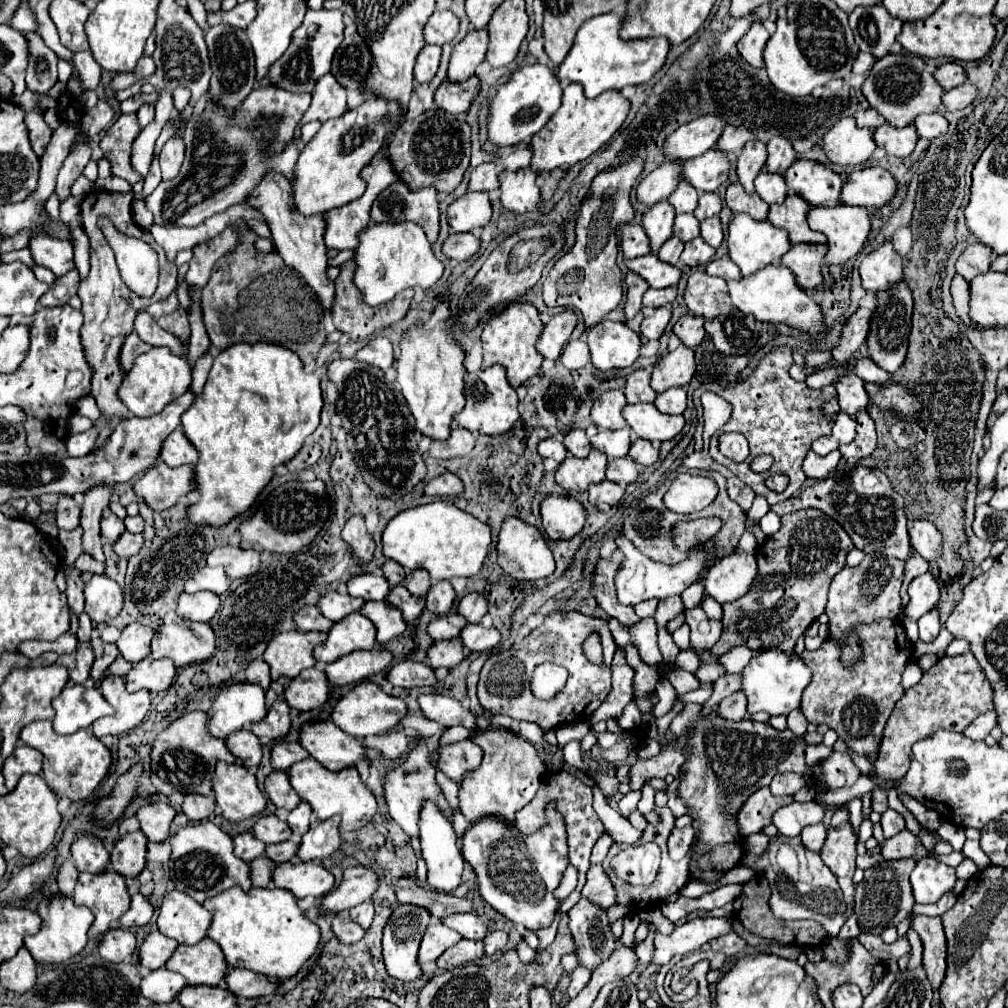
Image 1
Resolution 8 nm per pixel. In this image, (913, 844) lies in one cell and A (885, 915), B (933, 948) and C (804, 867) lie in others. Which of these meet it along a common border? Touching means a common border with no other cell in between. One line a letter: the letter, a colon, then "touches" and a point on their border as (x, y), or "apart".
A: touches (900, 859)
B: apart
C: apart

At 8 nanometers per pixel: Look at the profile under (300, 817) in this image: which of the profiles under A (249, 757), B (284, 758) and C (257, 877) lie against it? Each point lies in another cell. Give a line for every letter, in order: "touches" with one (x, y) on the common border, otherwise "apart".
A: apart
B: apart
C: apart

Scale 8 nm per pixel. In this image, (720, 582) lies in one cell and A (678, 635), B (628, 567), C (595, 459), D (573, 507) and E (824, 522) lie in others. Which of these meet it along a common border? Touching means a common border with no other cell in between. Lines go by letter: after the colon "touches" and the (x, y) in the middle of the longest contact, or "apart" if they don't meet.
A: apart
B: touches (708, 569)
C: apart
D: apart
E: touches (752, 583)

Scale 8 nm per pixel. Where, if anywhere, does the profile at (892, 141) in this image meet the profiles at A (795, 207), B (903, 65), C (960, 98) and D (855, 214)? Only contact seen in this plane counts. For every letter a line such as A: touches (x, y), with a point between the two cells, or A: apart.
A: apart
B: touches (897, 126)
C: apart
D: apart

